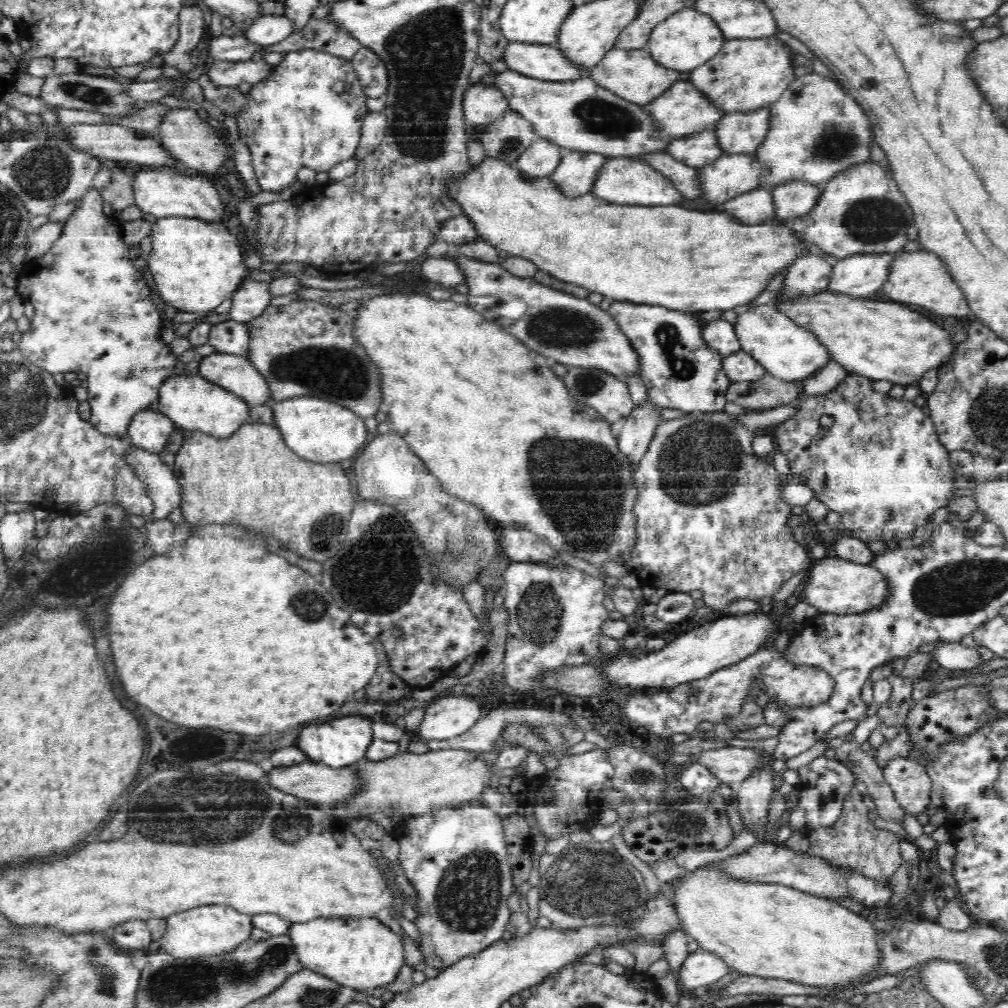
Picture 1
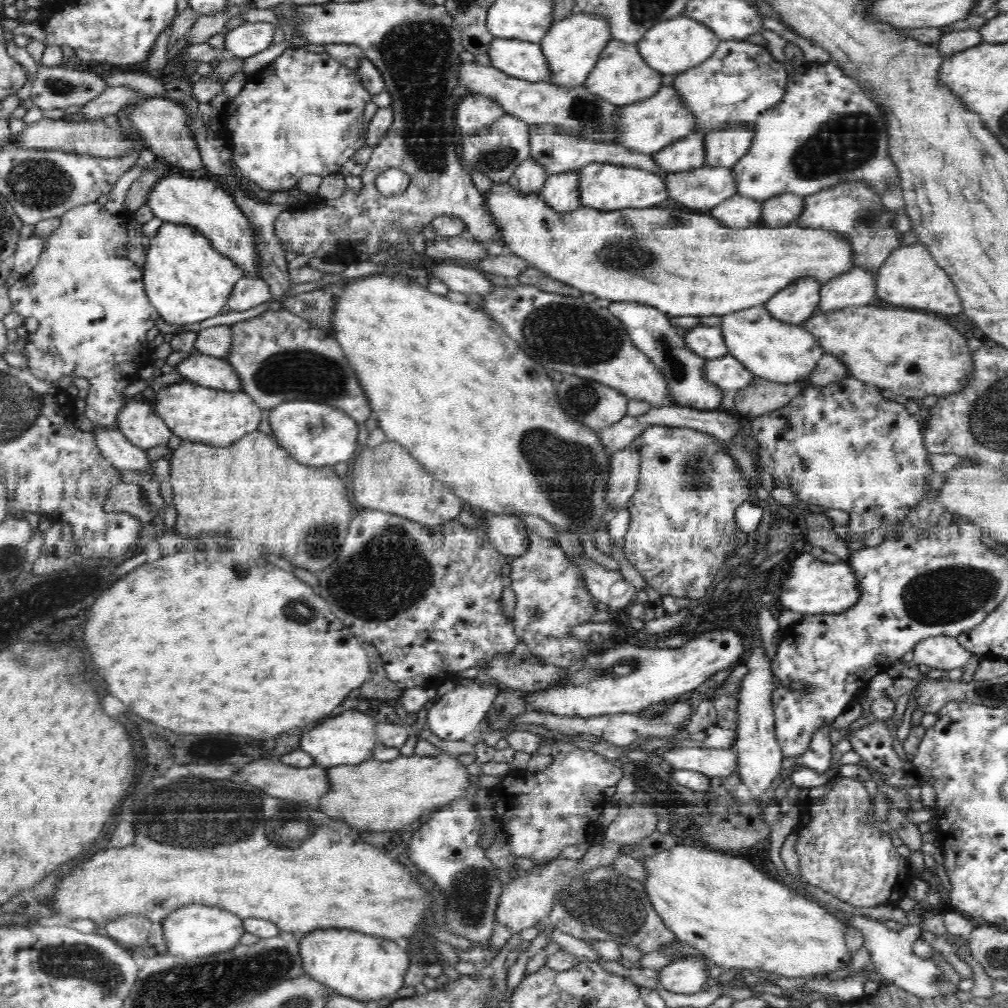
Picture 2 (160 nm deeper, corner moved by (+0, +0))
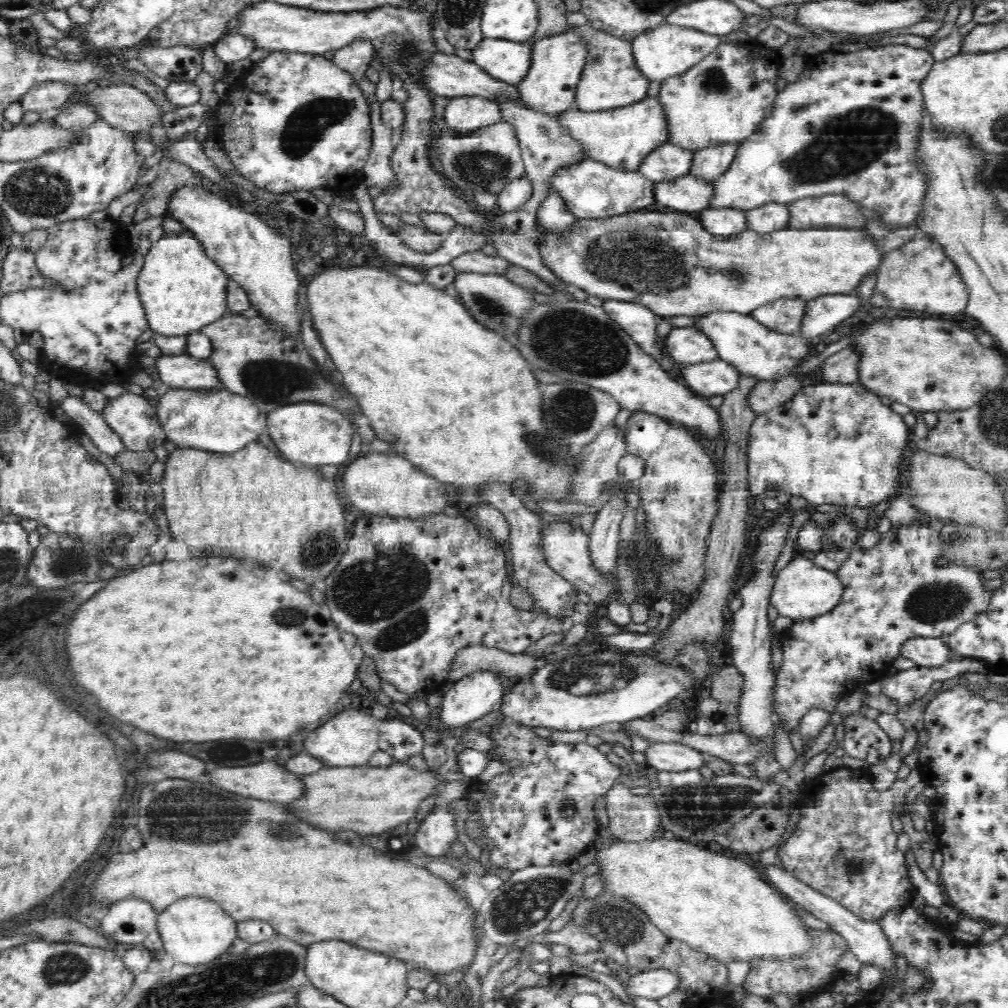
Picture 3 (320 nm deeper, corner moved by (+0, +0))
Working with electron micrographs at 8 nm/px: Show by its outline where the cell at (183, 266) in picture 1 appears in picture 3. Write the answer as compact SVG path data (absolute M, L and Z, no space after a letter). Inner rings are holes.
M191 231L164 234L151 244L137 278L137 290L144 303L149 328L158 334L184 336L216 322L228 314L226 287L229 280L229 275L206 254L205 247Z

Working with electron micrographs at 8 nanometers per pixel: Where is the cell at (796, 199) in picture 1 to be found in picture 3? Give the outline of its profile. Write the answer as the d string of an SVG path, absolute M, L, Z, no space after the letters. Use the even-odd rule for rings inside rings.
M770 202L746 211L747 229L758 231L760 234L780 230L788 226L789 220L788 203Z

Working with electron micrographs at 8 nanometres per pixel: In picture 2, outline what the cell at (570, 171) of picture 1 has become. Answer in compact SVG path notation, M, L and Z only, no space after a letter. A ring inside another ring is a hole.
M581 167L549 174L541 188L545 201L556 210L574 210L581 205Z

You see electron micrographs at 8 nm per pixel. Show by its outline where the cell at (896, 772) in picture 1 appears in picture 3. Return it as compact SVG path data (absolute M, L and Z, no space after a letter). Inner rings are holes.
M850 713L843 716L845 754L866 760L870 765L888 758L892 742L876 720L867 718L861 713Z

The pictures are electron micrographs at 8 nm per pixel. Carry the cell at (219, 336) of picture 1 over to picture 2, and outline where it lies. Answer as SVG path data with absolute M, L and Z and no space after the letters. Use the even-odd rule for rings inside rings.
M220 324L198 332L195 349L200 355L226 357L234 346L233 325Z

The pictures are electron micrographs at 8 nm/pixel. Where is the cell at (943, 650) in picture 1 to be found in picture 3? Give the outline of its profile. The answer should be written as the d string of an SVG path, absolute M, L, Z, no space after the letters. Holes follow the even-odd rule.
M913 638L904 643L899 656L914 661L917 666L937 667L953 655L945 638Z

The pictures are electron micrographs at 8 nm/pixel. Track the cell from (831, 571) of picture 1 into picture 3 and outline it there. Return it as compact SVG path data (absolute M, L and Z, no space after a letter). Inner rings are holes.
M797 554L788 566L777 573L769 604L777 608L780 616L797 621L829 613L834 606L840 604L843 590L844 583L836 571L830 572L820 568L810 558L803 558Z

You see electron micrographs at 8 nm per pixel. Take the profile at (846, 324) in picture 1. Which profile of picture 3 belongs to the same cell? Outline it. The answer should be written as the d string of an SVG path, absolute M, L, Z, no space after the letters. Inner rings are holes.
M896 318L892 322L874 322L864 334L856 338L856 346L862 354L860 383L877 395L888 396L893 401L906 404L914 411L952 412L968 410L978 404L988 390L996 390L1006 380L1004 358L1007 356L994 347L984 347L968 330L956 328L952 322L938 318Z

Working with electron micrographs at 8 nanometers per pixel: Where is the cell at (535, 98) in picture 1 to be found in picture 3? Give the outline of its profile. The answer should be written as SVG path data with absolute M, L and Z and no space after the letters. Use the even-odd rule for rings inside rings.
M445 53L432 56L432 62L427 68L422 70L422 75L426 82L426 89L436 96L452 97L471 97L479 96L489 98L490 100L500 100L502 102L513 102L513 104L528 106L528 103L522 99L522 94L518 84L504 83L502 80L494 79L482 70L477 63L462 59L455 54L446 55Z

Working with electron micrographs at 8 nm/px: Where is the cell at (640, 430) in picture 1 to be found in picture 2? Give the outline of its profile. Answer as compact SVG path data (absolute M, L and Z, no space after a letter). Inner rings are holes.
M640 438L630 445L616 450L613 454L613 468L610 477L610 500L618 509L625 506L639 482L642 455L640 455Z

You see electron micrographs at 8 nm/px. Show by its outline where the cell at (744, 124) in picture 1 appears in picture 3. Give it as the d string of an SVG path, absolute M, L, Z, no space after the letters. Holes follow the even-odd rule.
M732 142L696 151L689 174L698 175L706 181L715 181L734 160L739 144L740 142Z

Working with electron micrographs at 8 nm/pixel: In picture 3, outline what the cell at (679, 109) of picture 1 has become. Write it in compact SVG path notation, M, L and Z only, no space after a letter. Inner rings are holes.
M647 96L631 105L596 112L570 108L558 119L561 127L580 143L585 158L621 167L622 170L637 170L653 150L667 142L667 122L657 96Z

